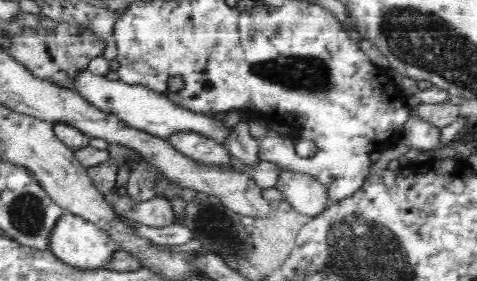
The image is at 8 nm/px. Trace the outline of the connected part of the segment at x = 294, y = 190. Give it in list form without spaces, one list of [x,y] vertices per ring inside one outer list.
[[[284,170],[280,172],[275,188],[294,210],[309,219],[324,212],[329,204],[328,190],[311,174]]]

